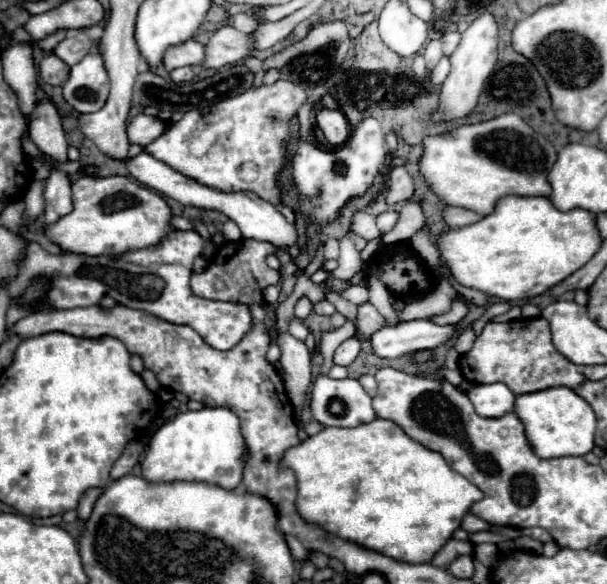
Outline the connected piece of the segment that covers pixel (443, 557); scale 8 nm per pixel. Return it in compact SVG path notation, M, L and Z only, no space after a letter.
M448 540L446 546L434 556L432 564L440 568L448 568L458 556L474 556L474 546L470 542L460 542L460 540Z

